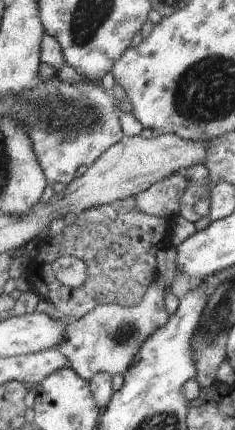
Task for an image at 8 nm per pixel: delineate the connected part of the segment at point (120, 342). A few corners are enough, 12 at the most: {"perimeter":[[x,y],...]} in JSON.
{"perimeter":[[172,271],[138,305],[69,319],[58,349],[76,375],[124,375],[168,323]]}

